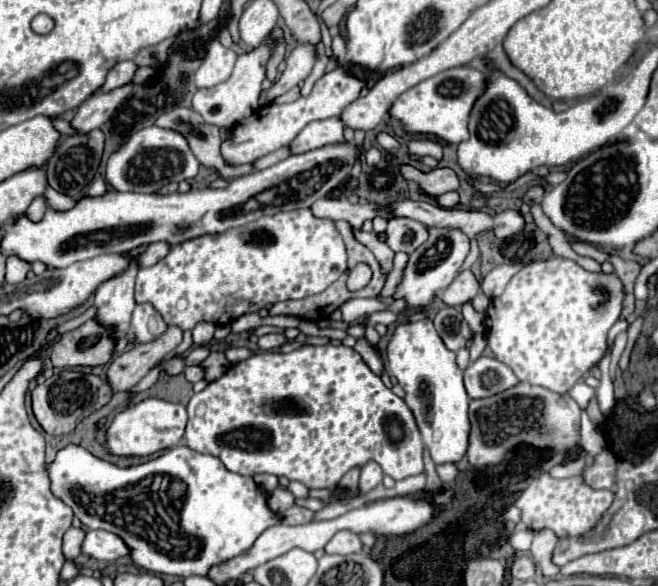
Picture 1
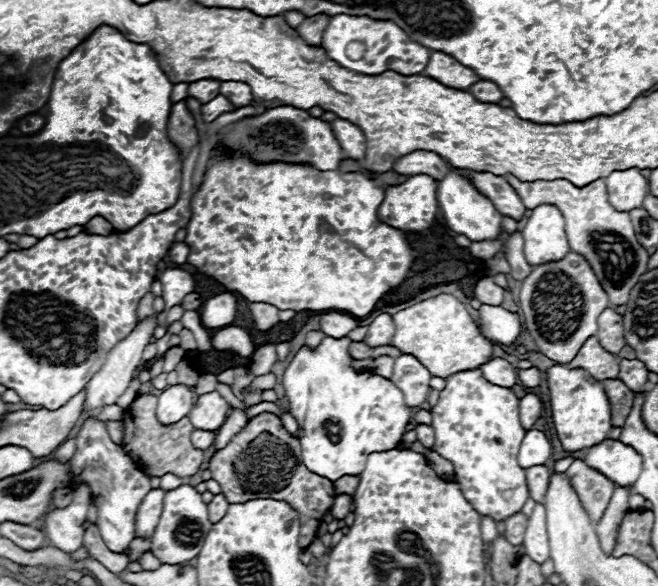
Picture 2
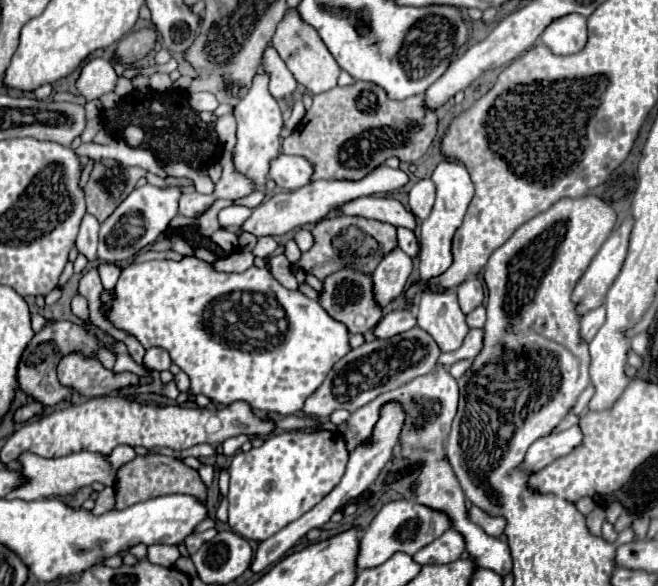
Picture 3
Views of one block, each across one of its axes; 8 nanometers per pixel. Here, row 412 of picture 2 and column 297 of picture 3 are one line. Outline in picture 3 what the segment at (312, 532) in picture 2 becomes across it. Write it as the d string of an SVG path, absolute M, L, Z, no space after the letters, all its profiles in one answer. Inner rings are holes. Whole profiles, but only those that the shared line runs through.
M328 216L312 228L312 236L314 236L312 250L302 252L300 260L292 264L292 274L296 274L296 270L304 270L306 274L316 276L318 280L324 280L328 274L334 274L336 270L342 268L352 268L364 274L372 274L374 268L380 264L380 260L388 252L398 248L396 226L358 216L334 216L334 218Z

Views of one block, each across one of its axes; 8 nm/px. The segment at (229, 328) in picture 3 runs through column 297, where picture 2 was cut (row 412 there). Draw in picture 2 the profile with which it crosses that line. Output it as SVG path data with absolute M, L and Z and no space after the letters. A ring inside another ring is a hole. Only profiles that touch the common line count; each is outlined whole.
M324 336L318 348L310 350L308 346L302 346L290 366L284 374L284 392L290 404L290 414L298 420L298 440L302 444L302 462L304 466L332 482L336 482L342 476L356 476L364 470L366 458L372 452L386 452L398 448L404 432L408 430L408 424L412 420L414 410L410 410L404 402L402 392L386 378L374 374L374 372L360 372L352 368L352 356L350 356L350 338L330 338Z

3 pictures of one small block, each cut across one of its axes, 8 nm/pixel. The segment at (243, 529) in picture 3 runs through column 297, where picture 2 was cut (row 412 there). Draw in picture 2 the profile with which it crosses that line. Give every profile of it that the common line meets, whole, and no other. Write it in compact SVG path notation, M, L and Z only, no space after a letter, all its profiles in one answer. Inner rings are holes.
M480 368L452 374L440 390L438 404L432 408L432 428L436 432L434 450L452 462L464 498L478 514L506 520L522 510L530 498L524 468L518 466L518 448L526 430L518 414L520 398L502 386L490 384Z

